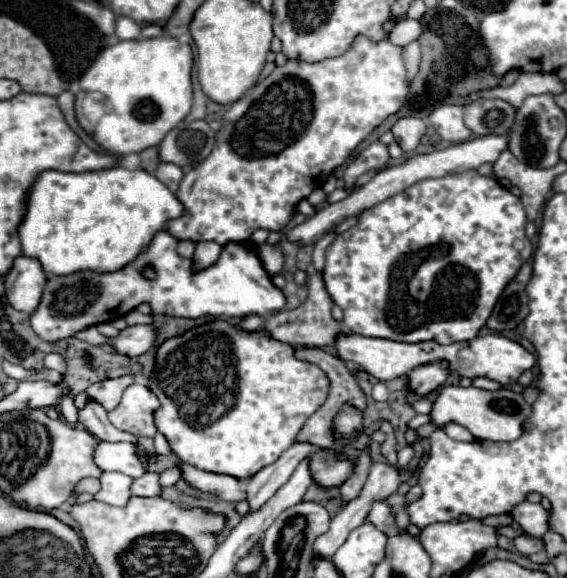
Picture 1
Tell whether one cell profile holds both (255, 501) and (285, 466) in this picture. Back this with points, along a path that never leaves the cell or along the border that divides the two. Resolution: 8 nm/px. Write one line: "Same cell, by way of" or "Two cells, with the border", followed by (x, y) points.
Same cell, by way of (270, 485)

